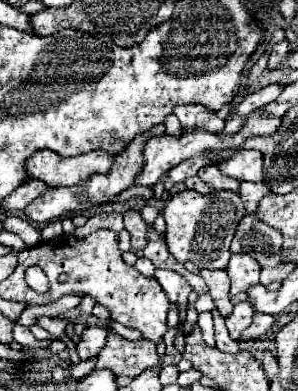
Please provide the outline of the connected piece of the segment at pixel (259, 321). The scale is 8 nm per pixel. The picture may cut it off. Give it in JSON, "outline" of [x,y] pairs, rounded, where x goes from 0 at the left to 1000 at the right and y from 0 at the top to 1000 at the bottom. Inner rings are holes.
{"outline":[[[859,798],[859,803],[852,803],[846,834],[826,839],[826,844],[812,849],[805,864],[819,864],[819,870],[832,870],[832,864],[879,864],[879,859],[906,844],[906,834],[913,834],[919,824],[926,824],[926,808],[919,808],[919,803],[879,803],[879,798]]]}

